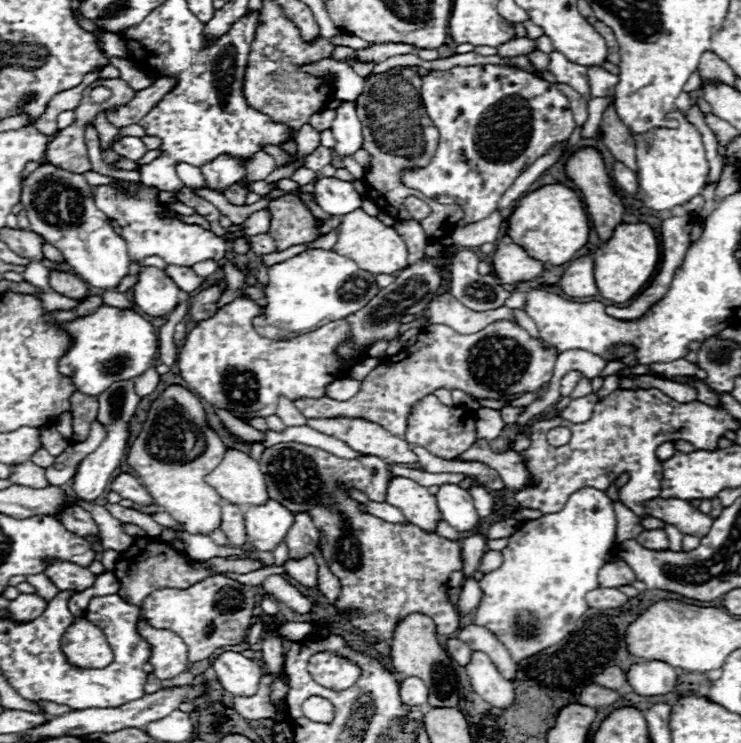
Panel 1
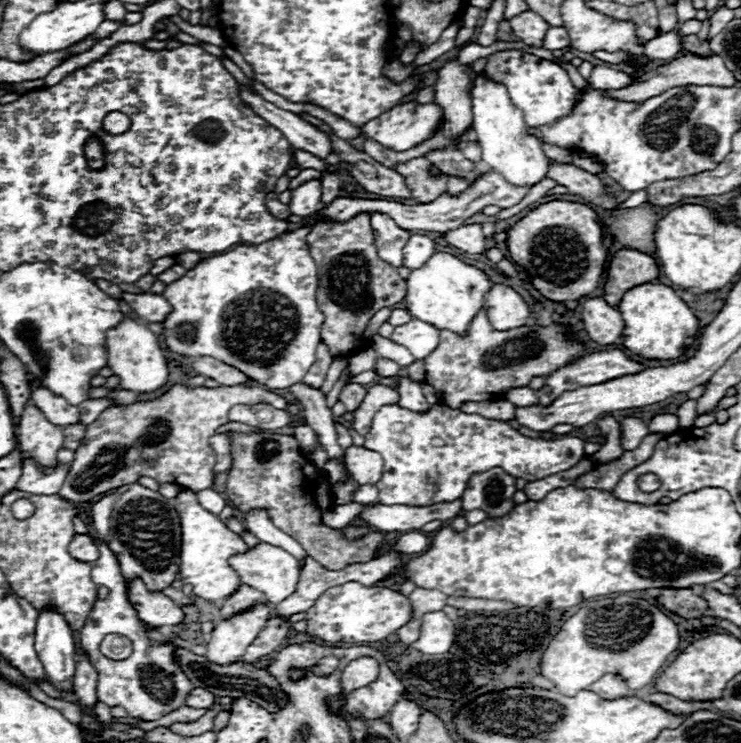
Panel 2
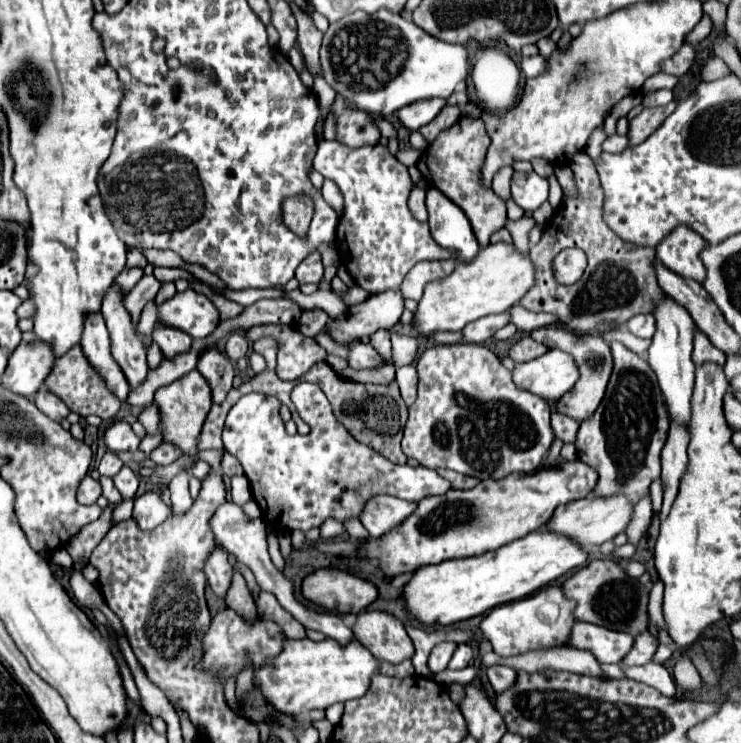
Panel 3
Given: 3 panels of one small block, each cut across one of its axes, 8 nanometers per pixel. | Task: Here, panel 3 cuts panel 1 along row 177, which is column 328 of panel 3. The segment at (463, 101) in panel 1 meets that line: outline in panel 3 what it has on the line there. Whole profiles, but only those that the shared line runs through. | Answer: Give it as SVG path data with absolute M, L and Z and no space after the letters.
M298 382L292 390L292 402L298 406L300 418L312 428L306 436L290 436L286 432L278 412L280 400L266 394L242 396L228 412L222 432L224 448L240 460L250 480L254 500L264 512L262 518L276 532L308 532L320 528L326 518L338 522L360 518L366 502L380 494L420 502L426 496L446 494L446 490L450 490L450 482L438 476L436 470L424 466L412 468L408 464L400 466L386 460L370 446L358 444L332 416L330 402L316 384Z

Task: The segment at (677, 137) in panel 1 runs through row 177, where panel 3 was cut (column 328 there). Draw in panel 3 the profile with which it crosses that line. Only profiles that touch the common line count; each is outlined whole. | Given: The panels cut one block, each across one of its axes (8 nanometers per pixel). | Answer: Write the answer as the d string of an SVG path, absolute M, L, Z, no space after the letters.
M286 640L282 654L260 668L254 674L254 680L260 682L264 696L270 700L274 708L280 712L290 712L292 716L308 714L314 708L326 710L336 702L346 702L354 698L362 698L372 682L372 676L378 672L378 660L362 646L358 640L350 640L348 644L338 644L336 640L312 642L304 640Z

